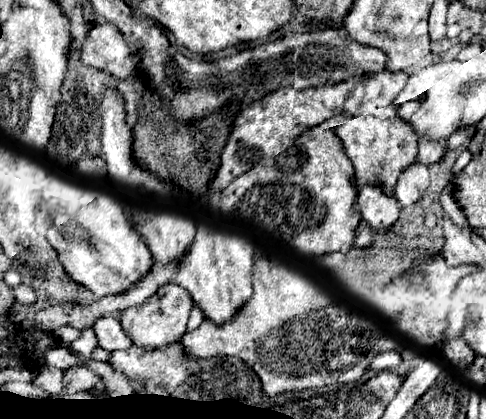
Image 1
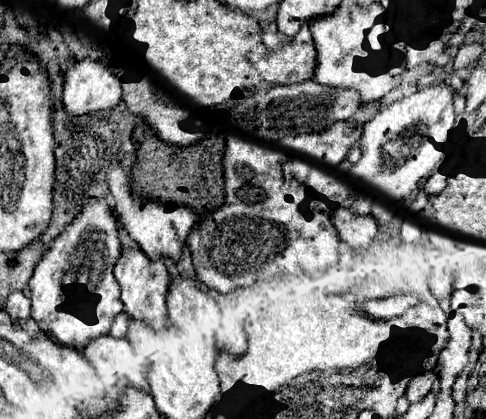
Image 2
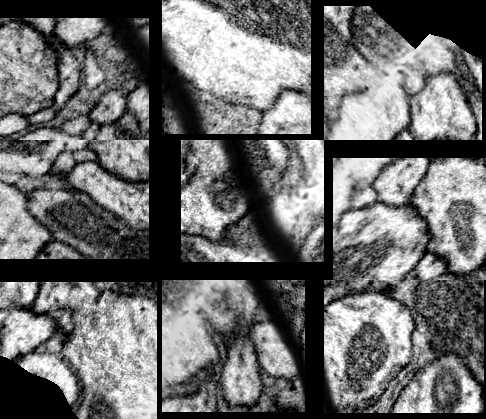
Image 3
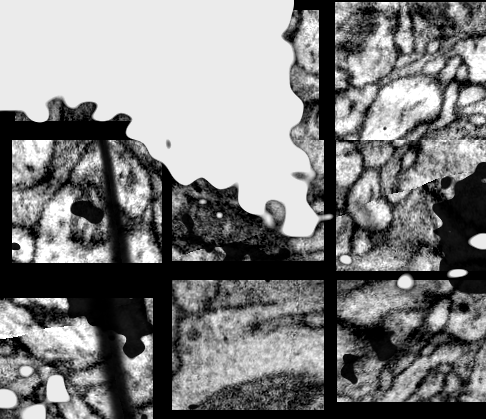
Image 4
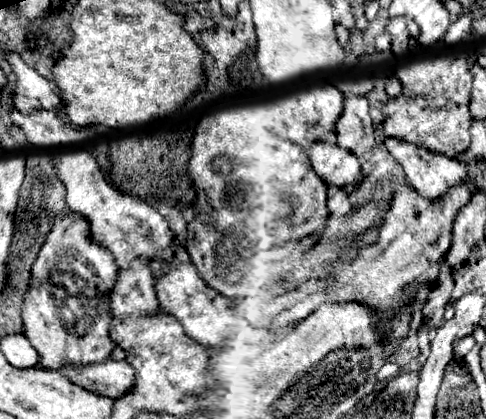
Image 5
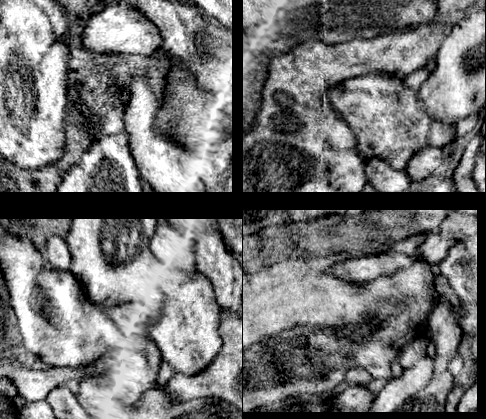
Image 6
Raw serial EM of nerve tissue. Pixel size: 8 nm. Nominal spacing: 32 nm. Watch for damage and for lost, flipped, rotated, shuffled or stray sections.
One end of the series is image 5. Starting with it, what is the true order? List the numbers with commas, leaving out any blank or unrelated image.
5, 4, 1, 6, 2, 3

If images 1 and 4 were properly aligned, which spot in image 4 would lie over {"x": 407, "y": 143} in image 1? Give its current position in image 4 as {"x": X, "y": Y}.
{"x": 351, "y": 162}

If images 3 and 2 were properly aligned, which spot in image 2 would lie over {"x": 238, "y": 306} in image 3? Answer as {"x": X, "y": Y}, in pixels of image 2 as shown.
{"x": 141, "y": 96}

